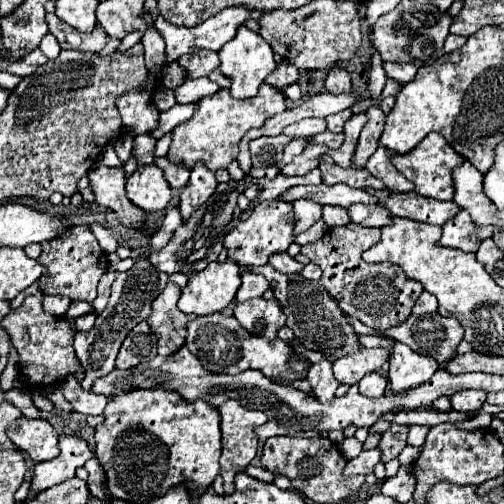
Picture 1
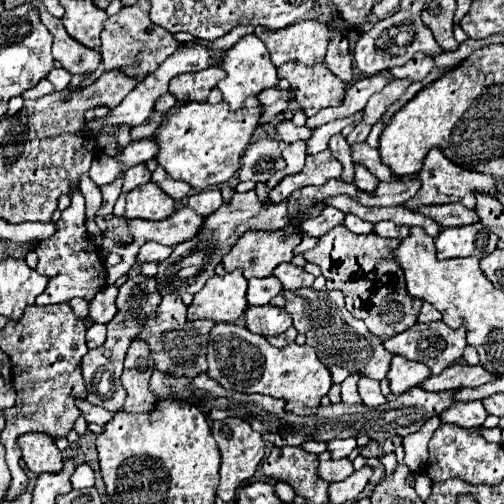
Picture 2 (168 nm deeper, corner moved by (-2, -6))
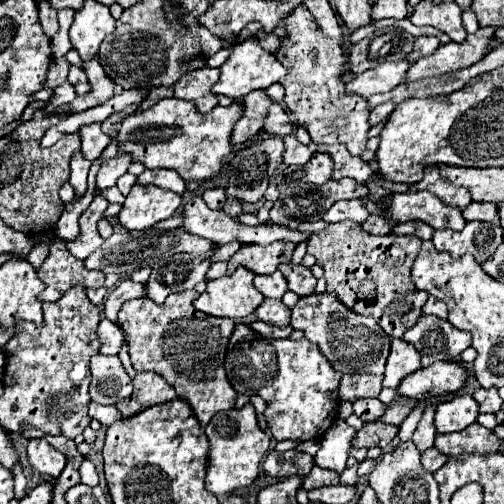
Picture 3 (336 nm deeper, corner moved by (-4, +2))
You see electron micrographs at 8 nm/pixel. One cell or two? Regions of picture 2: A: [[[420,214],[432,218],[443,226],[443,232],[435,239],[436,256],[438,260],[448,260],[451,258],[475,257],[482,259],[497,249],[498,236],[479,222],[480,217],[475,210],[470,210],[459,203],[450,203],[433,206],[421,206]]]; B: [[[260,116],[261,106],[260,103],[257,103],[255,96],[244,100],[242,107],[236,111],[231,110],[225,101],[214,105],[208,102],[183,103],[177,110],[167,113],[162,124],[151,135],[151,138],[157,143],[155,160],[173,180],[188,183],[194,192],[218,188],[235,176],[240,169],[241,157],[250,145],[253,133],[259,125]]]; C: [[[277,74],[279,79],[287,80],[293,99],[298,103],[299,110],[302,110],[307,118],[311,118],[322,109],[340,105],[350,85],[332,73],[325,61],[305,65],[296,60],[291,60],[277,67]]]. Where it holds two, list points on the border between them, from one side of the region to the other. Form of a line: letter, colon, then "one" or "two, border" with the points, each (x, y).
A: two, border (478, 222), (460, 225), (443, 228)
B: one
C: one

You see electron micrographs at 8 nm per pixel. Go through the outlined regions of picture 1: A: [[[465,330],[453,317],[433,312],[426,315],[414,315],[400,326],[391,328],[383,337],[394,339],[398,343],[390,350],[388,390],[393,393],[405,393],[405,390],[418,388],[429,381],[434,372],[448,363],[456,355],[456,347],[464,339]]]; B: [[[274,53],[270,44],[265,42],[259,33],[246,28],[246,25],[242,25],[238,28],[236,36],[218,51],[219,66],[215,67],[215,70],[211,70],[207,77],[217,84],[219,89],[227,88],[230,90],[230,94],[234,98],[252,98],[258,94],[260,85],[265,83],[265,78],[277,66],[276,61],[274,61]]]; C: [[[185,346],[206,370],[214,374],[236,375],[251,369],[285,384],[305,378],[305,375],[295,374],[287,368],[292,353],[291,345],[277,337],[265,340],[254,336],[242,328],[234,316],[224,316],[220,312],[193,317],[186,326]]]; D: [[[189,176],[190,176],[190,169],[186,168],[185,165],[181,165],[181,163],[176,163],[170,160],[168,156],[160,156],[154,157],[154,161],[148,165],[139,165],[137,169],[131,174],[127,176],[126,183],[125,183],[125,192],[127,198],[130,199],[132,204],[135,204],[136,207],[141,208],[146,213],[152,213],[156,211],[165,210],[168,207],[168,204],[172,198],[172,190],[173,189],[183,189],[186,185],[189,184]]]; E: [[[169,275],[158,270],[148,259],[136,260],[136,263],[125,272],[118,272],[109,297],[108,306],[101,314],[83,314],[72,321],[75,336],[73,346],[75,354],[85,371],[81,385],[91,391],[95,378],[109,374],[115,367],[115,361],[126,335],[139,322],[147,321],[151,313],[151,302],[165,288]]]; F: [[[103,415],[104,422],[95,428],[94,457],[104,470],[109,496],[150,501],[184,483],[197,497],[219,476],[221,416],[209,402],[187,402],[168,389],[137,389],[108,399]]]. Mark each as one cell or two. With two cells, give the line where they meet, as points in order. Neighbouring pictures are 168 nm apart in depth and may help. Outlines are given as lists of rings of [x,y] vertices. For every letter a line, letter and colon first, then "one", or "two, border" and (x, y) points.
A: two, border (398, 343), (405, 343), (418, 353), (432, 357), (441, 366)
B: one
C: one
D: two, border (152, 163), (162, 171), (165, 180), (172, 189)
E: two, border (97, 315), (90, 329), (75, 331)
F: one

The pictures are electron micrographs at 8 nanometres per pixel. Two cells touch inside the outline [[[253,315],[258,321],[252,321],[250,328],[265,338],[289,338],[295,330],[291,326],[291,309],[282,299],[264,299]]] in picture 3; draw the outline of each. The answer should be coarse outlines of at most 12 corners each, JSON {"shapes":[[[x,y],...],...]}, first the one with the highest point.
{"shapes":[[[264,299],[253,315],[274,326],[291,324],[282,299]],[[255,321],[249,325],[265,338],[289,338],[294,332],[291,324],[274,326]]]}

